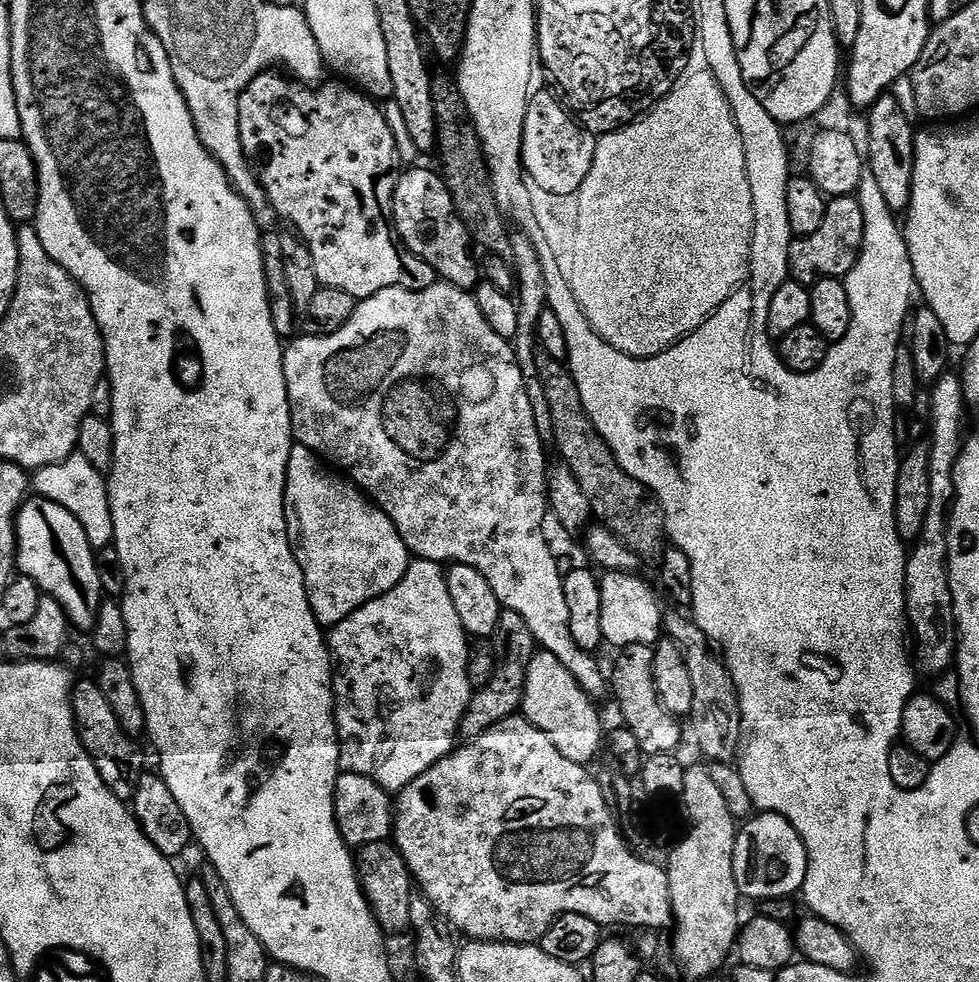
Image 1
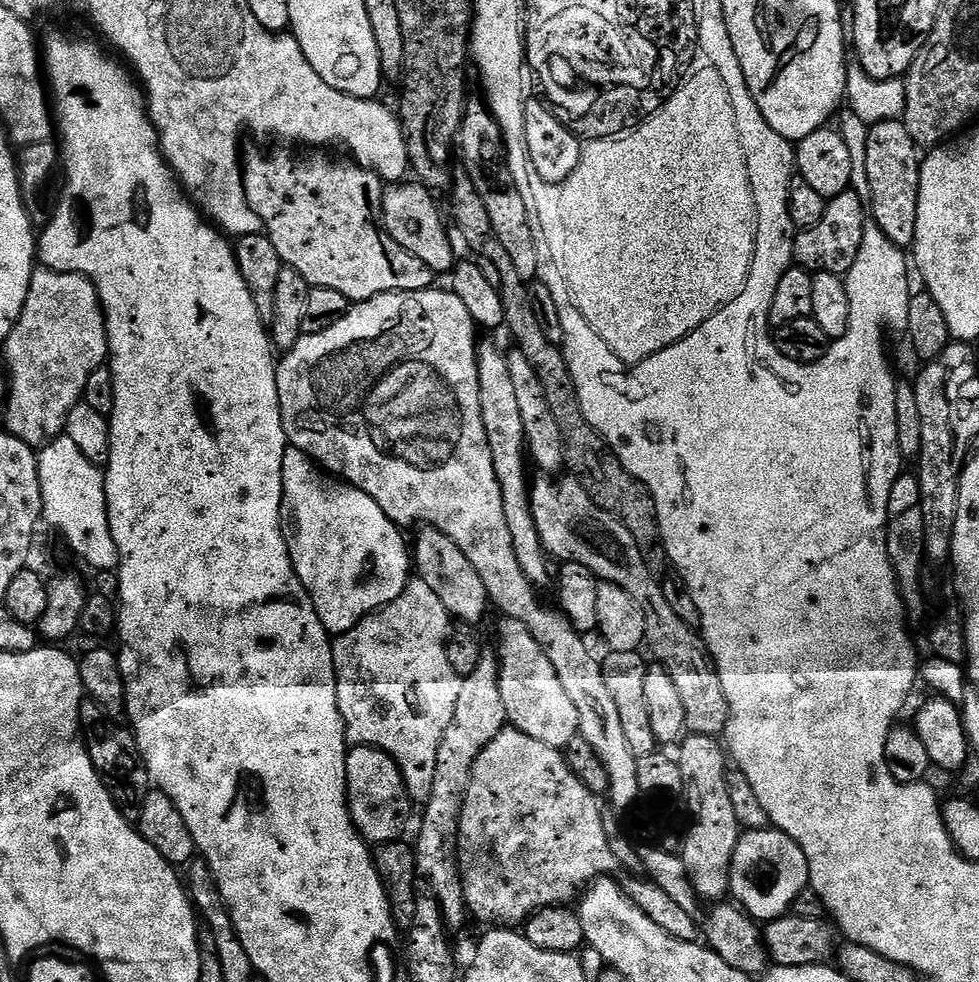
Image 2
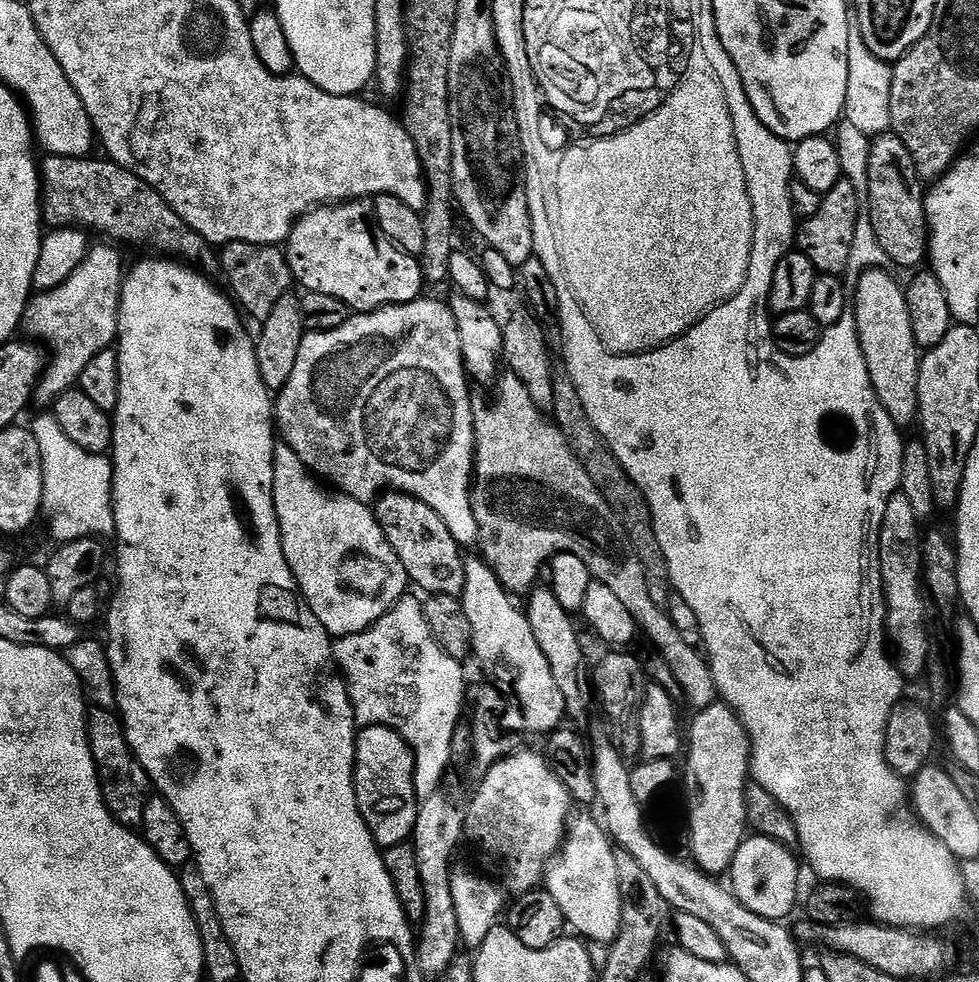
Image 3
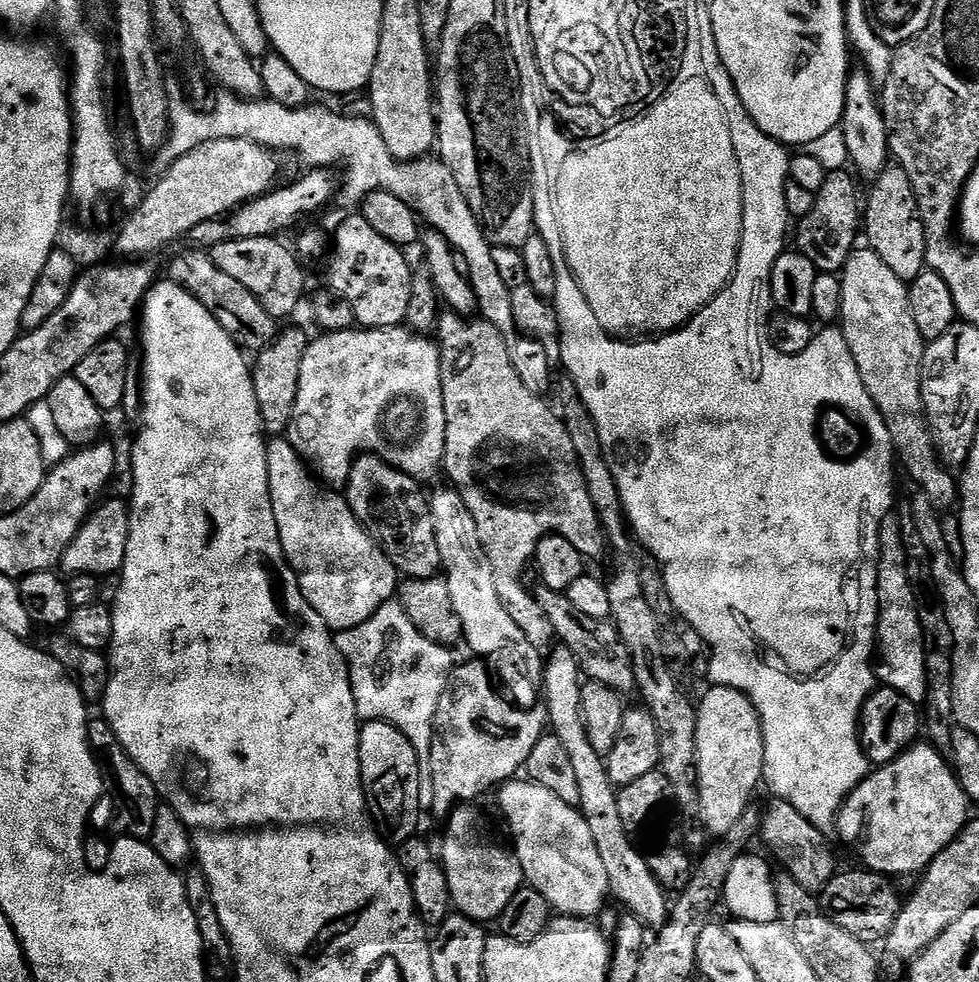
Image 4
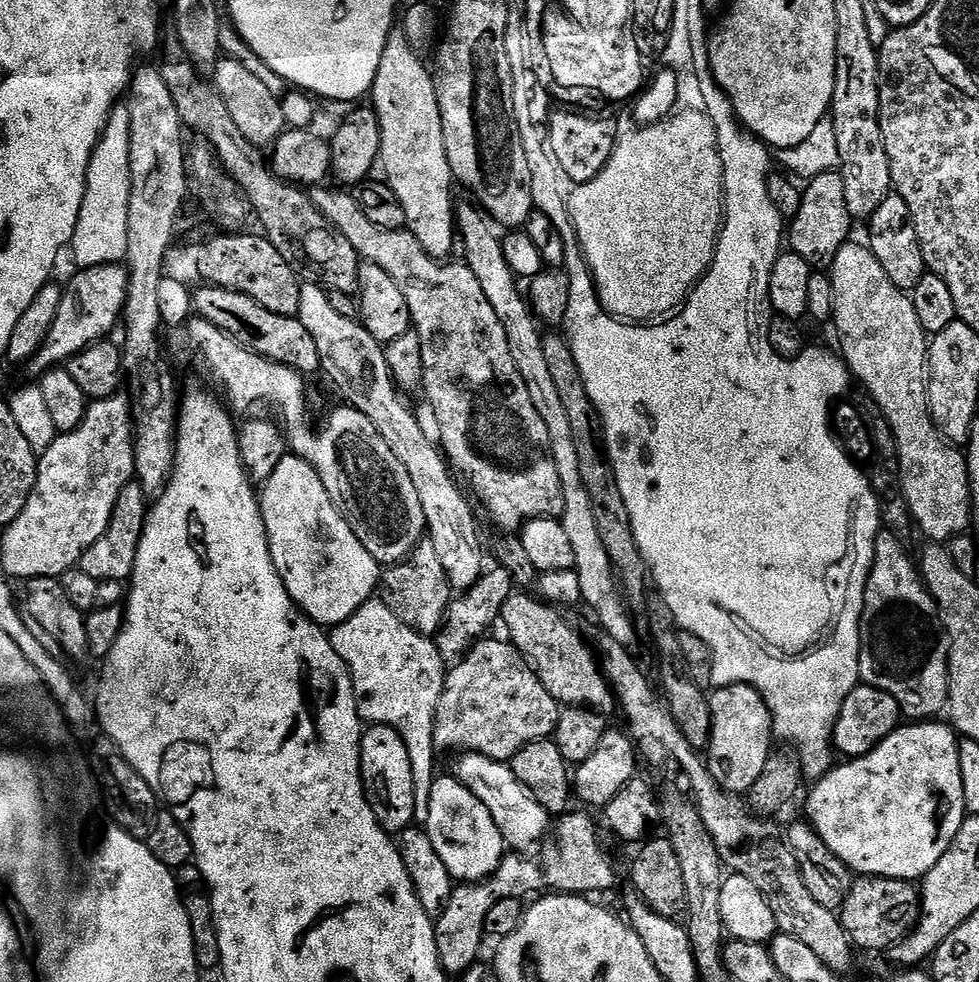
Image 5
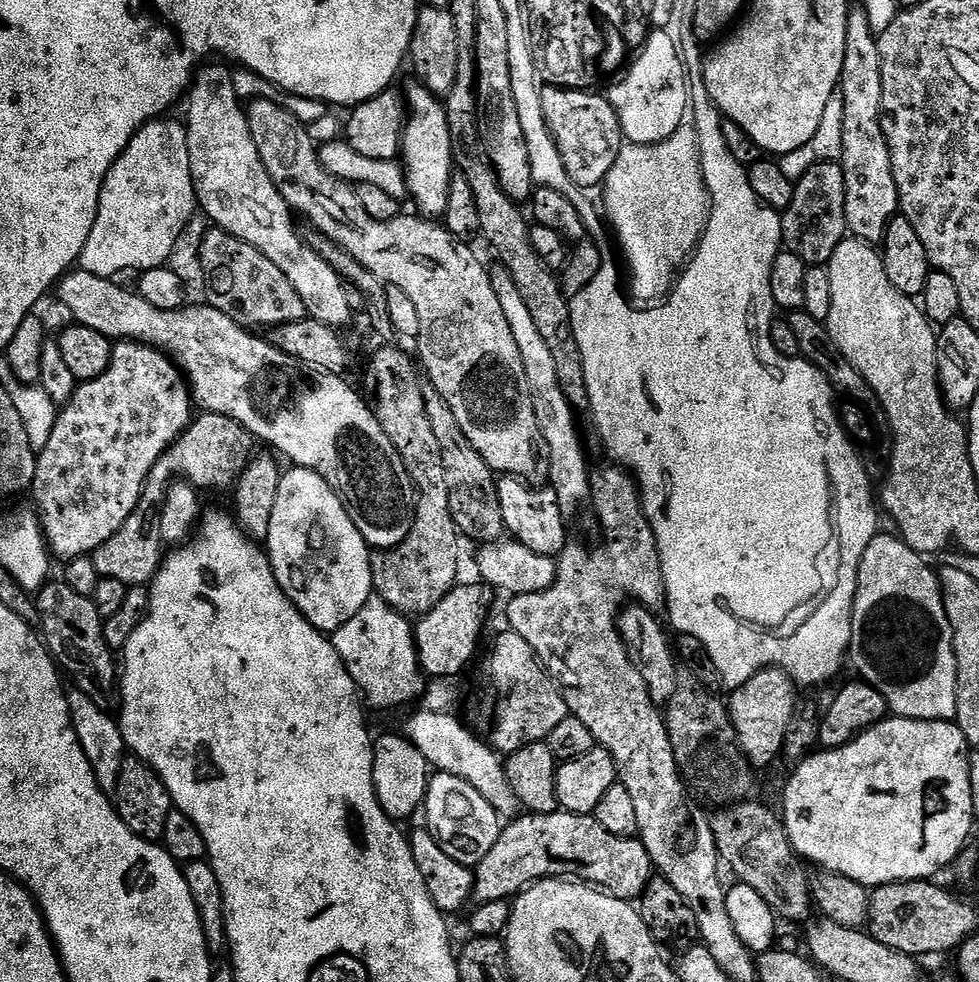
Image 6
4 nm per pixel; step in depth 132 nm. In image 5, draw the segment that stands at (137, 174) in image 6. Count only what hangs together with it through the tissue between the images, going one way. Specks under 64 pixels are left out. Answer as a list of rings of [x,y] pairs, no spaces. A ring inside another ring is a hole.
[[[127,103],[117,104],[103,136],[92,151],[86,174],[86,194],[78,218],[70,253],[80,268],[119,264],[128,254],[128,215],[130,214],[130,114]]]

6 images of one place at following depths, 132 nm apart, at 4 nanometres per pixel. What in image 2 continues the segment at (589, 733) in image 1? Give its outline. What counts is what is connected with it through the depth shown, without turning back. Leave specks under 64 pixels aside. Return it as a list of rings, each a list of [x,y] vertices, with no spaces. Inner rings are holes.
[[[504,618],[501,621],[498,647],[500,689],[508,724],[522,730],[522,734],[530,734],[530,738],[538,738],[538,742],[546,742],[546,746],[563,750],[580,731],[578,710],[574,710],[574,702],[570,702],[558,674],[554,674],[550,658],[546,658],[542,646],[538,646],[528,628],[517,620]]]

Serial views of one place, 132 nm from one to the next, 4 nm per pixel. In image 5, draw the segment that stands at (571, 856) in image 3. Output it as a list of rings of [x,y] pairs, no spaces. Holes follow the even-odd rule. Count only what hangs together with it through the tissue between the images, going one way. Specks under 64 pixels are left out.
[[[476,752],[463,753],[457,760],[460,761],[456,764],[454,776],[462,786],[468,787],[481,800],[486,809],[490,810],[509,849],[520,854],[527,853],[529,851],[527,848],[534,847],[547,832],[549,835],[549,812],[532,797],[530,790],[526,790],[526,786],[516,781],[516,775],[512,773],[507,763],[479,756]]]

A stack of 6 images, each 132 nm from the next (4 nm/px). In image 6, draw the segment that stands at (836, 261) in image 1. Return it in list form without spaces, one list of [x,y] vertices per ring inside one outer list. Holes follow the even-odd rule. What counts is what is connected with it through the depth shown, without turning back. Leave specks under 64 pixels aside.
[[[839,163],[816,164],[807,170],[802,178],[795,181],[796,189],[790,206],[780,218],[780,225],[784,231],[783,247],[789,252],[798,254],[802,262],[809,266],[827,265],[828,259],[838,250],[838,246],[849,235],[846,222],[846,178],[844,169]]]

